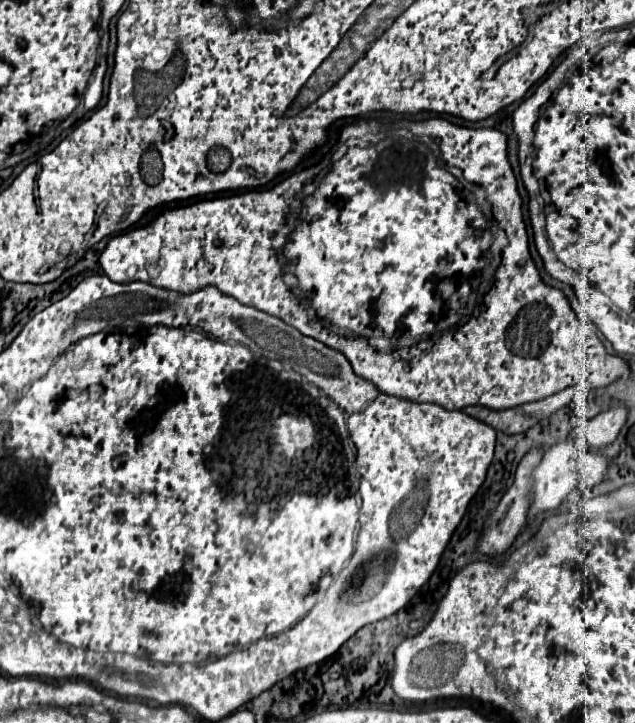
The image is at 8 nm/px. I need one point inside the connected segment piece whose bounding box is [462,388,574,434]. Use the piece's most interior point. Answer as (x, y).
(514, 420)

